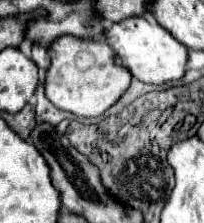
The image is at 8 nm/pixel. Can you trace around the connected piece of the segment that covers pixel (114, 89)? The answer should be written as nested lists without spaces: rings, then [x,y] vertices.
[[[63,35],[57,43],[51,45],[53,57],[51,67],[47,71],[45,95],[47,99],[77,117],[97,117],[103,115],[111,105],[115,105],[123,93],[129,89],[133,75],[129,75],[127,67],[117,65],[113,59],[113,49],[105,39],[101,41],[85,41]]]

